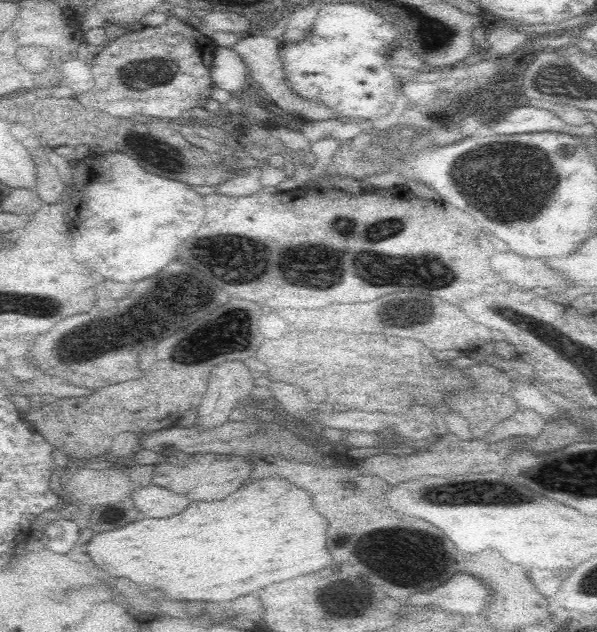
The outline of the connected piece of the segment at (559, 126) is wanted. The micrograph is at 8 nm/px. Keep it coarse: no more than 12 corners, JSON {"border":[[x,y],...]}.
{"border":[[542,106],[518,110],[488,122],[494,134],[560,130],[574,134]]}

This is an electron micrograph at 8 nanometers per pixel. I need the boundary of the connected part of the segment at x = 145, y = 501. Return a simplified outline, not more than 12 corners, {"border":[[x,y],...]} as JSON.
{"border":[[150,484],[132,494],[146,518],[168,518],[188,506],[188,498]]}

